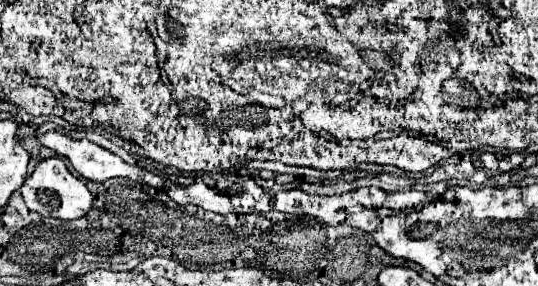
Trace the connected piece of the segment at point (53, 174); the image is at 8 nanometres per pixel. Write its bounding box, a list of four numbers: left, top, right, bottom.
[21,158,91,220]

